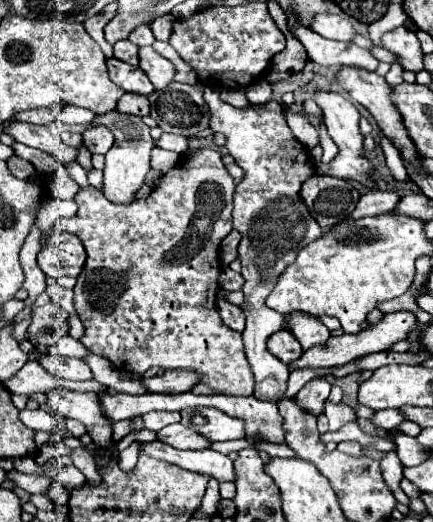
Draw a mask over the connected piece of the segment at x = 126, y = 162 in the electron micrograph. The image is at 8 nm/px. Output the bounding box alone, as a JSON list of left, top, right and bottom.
[91,110,155,204]

